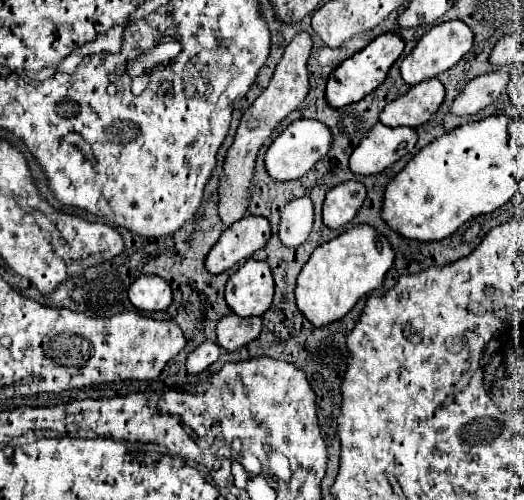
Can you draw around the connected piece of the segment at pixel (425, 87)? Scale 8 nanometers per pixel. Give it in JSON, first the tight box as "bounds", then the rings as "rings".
{"bounds":[380,78,444,128],"rings":[[[438,78],[424,80],[412,86],[406,94],[392,100],[380,114],[380,122],[396,128],[408,126],[416,128],[430,120],[430,116],[438,110],[444,100],[444,86]]]}

